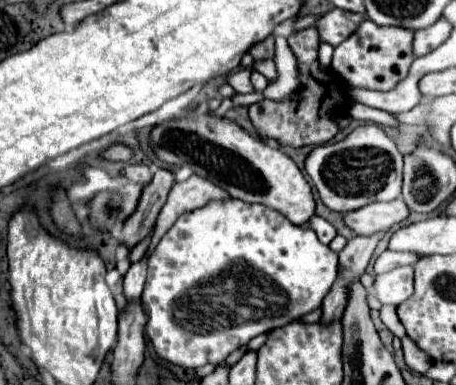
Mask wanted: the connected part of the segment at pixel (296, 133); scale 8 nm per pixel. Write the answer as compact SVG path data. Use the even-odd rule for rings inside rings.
M316 28L292 32L288 36L288 44L298 58L298 68L300 68L298 90L286 102L264 100L260 104L250 106L248 116L258 132L258 138L262 138L266 142L274 140L280 146L290 146L290 148L326 144L338 132L336 116L344 112L346 96L342 90L342 82L338 80L338 76L332 70L322 70L318 64L318 58L316 58L318 56L318 30Z

